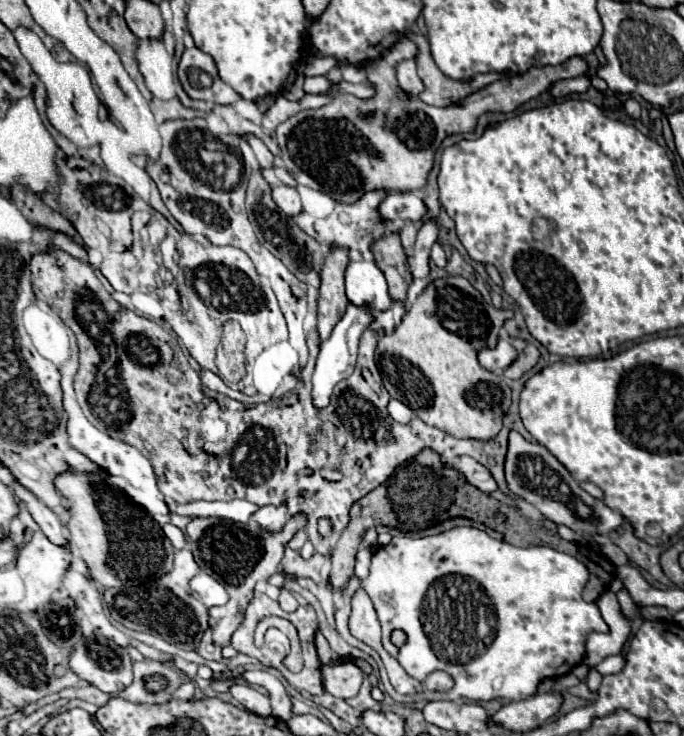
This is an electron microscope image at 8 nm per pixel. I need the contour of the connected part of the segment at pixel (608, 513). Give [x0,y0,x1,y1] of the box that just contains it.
[504,430,624,536]

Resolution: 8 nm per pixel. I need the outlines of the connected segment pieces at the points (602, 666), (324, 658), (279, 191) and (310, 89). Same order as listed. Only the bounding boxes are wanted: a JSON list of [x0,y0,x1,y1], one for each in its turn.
[[596,654,626,674],[316,632,330,664],[272,184,302,216],[304,76,330,94]]

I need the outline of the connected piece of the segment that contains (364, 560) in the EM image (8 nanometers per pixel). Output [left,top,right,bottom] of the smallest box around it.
[356,548,372,578]

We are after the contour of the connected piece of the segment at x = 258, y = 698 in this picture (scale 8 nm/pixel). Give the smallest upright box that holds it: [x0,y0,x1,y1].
[230,686,272,718]

